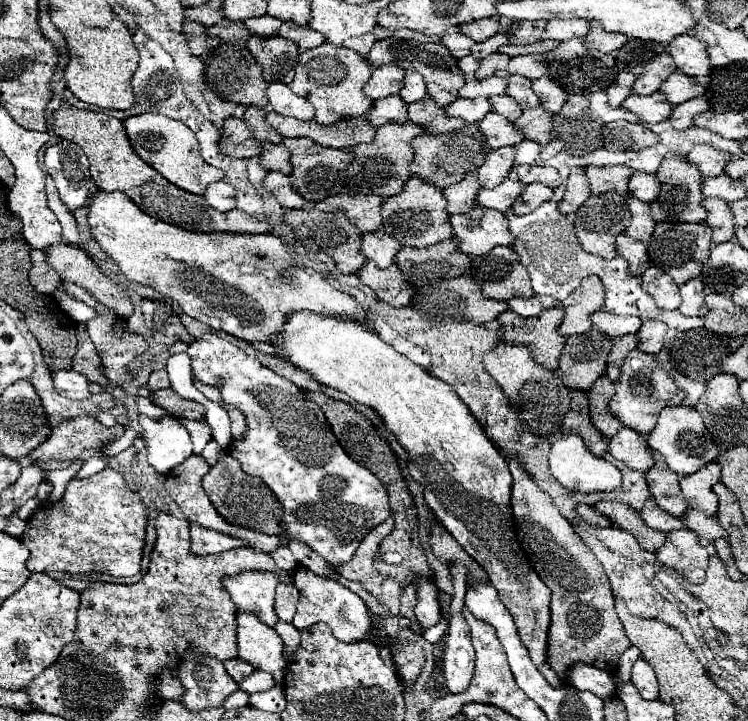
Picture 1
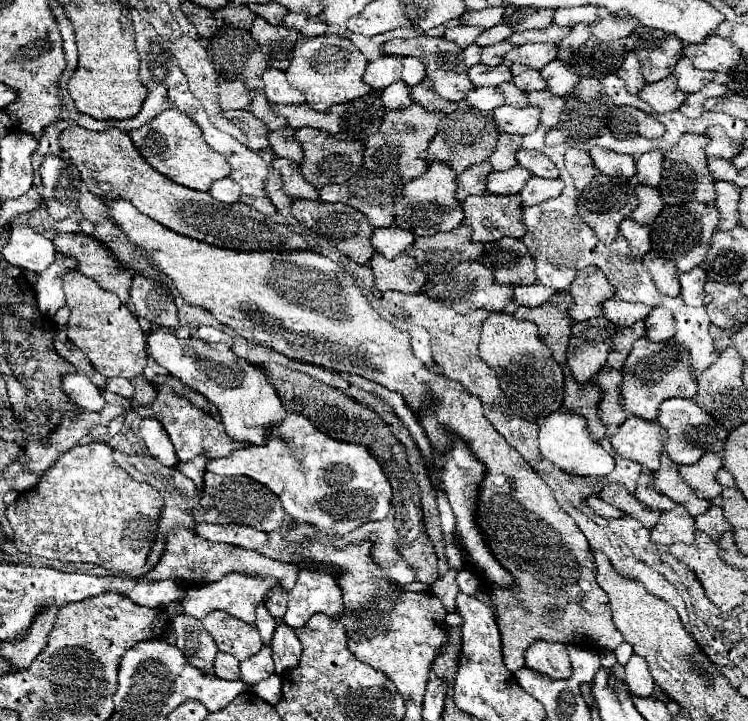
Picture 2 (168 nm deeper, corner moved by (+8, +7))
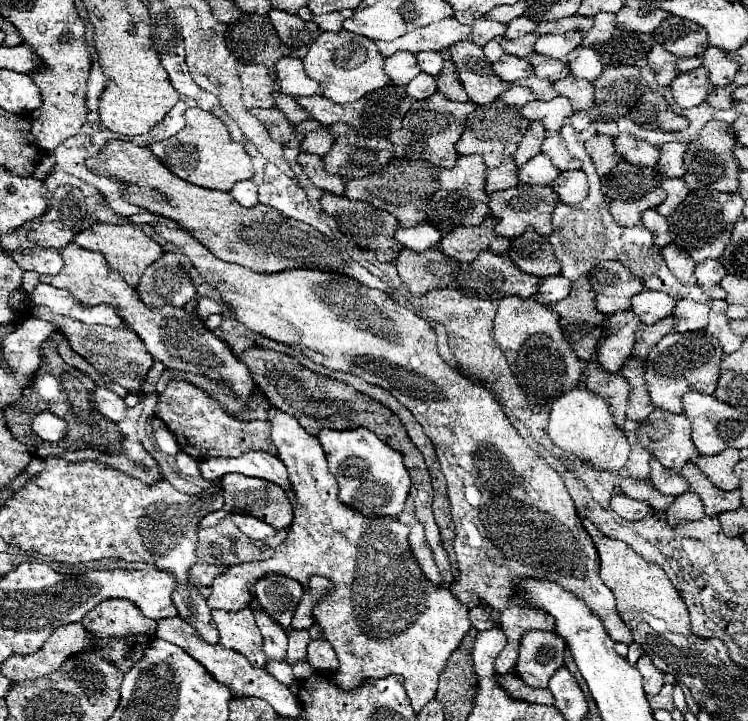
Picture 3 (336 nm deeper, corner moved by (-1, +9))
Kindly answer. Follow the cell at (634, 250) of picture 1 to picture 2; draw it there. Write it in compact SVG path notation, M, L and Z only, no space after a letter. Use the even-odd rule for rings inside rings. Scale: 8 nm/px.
M627 218L621 222L621 230L619 230L631 244L631 254L635 258L641 258L649 252L651 248L651 228L637 224L633 218Z

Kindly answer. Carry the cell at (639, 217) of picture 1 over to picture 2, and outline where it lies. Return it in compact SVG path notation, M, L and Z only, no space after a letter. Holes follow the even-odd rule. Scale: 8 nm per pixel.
M637 186L637 198L639 206L633 212L633 220L639 224L653 224L653 220L665 206L659 190L651 186Z

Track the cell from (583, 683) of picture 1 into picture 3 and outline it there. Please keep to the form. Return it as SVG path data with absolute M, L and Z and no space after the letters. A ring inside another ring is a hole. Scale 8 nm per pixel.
M526 632L520 642L516 674L532 688L546 688L552 674L564 666L564 650L564 640L554 632Z

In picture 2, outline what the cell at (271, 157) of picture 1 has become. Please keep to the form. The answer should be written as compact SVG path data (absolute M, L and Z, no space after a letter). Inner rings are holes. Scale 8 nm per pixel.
M283 128L283 130L277 130L277 132L269 132L269 142L271 142L273 154L291 158L293 162L303 160L303 150L301 150L299 140L295 140L295 130L293 128Z

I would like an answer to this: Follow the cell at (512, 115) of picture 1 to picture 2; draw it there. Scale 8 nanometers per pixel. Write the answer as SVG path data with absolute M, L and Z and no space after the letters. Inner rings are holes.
M505 82L505 84L501 84L499 88L501 88L501 92L505 94L505 102L507 102L509 106L515 106L515 108L529 106L529 102L527 102L527 92L519 90L513 82Z

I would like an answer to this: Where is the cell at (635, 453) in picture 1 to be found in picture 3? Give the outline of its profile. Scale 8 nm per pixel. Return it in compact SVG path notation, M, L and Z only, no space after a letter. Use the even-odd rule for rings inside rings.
M654 410L644 422L640 422L636 440L656 456L664 468L680 470L680 466L698 456L696 448L692 448L688 418L682 414Z

